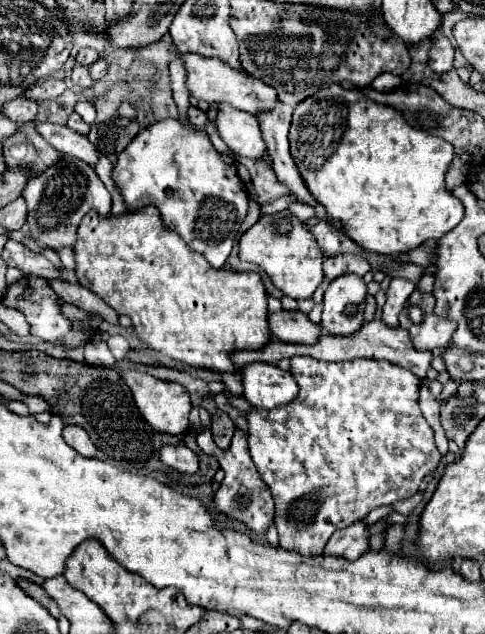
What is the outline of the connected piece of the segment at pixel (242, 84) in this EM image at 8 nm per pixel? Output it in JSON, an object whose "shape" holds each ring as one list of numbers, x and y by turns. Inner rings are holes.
{"shape":[[180,55,184,69,186,69,186,87,190,91,190,95,198,101,208,101,208,103,230,103,236,109,248,111,252,115,256,115,258,109,270,109,276,103,276,91,274,87,262,83,260,79,254,77,246,77,238,71,234,71,232,67,228,67,226,63,222,63,220,59,206,59,200,55]]}

